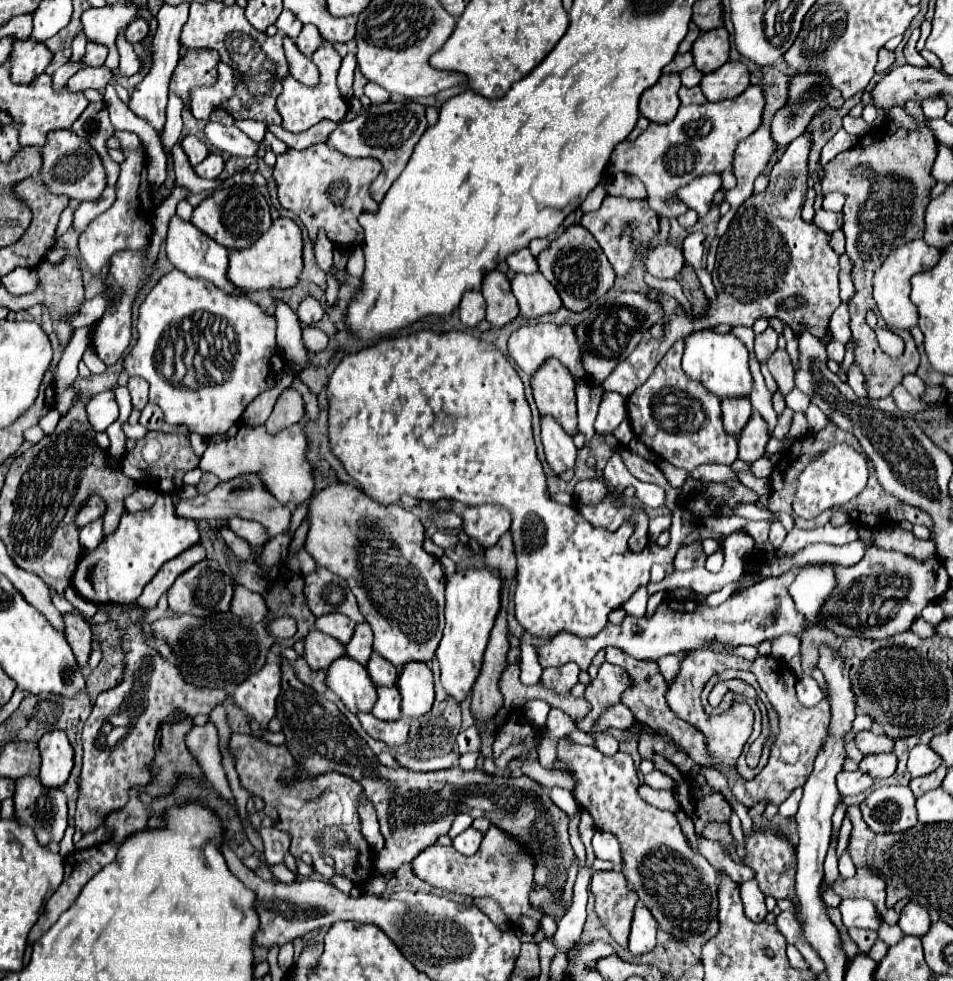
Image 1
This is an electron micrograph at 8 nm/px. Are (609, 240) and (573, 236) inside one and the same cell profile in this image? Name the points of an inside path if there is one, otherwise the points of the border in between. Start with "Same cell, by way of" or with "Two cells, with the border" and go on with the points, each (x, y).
Two cells, with the border (580, 224), (588, 229), (594, 236), (594, 239), (600, 244), (604, 255), (608, 258), (609, 264), (613, 267), (615, 278)

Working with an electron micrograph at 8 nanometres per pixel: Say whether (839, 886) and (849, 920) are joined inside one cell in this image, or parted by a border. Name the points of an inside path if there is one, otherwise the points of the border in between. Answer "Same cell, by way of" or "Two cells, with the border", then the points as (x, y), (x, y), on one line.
Two cells, with the border (841, 898), (869, 899), (874, 904), (874, 907), (877, 909), (877, 912), (881, 915), (881, 919), (883, 922)

